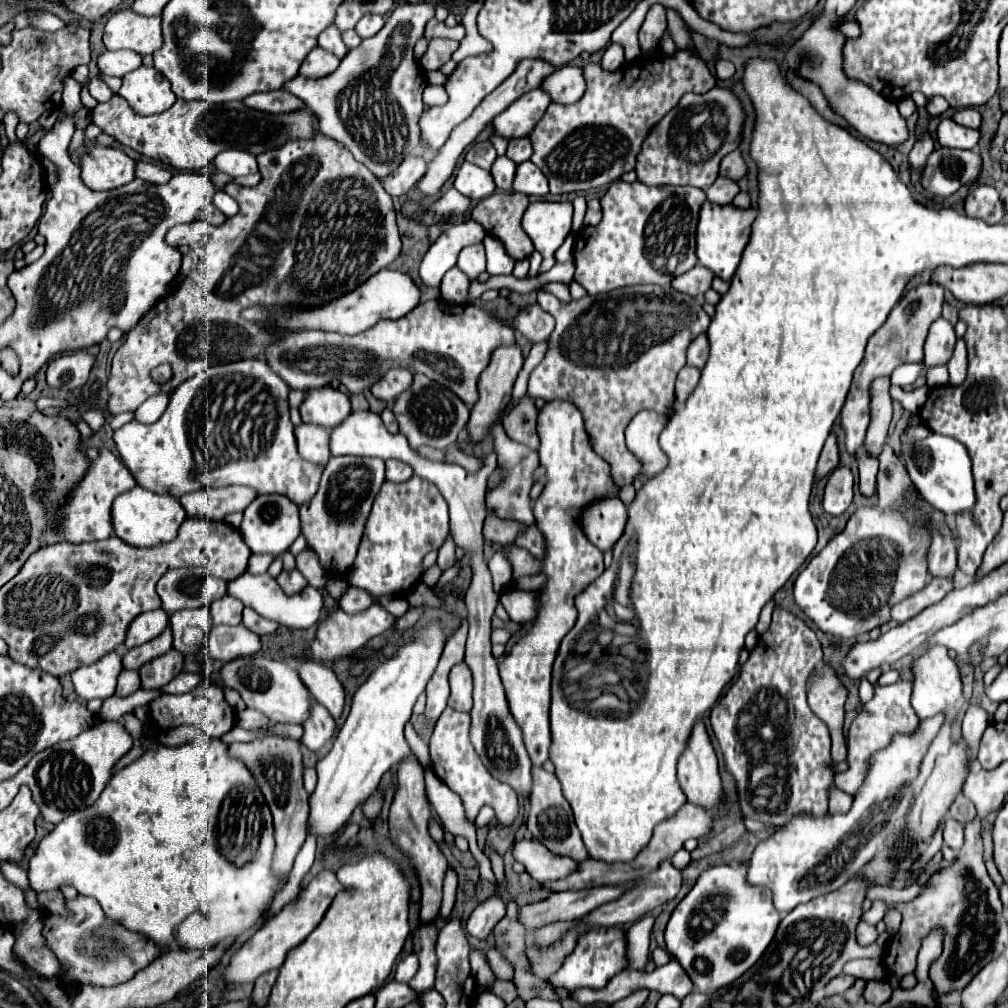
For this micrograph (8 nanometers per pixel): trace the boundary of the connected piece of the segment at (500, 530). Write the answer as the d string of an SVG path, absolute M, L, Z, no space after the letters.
M488 515L486 523L484 523L484 537L490 541L496 541L498 545L514 543L514 539L522 527L524 527L522 523L514 523L514 521L506 521L506 519Z

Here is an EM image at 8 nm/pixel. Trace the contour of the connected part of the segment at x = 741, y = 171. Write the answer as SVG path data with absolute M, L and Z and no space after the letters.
M732 151L728 153L722 163L720 163L720 177L726 177L726 179L732 179L732 181L740 181L742 177L746 175L746 163L740 155L740 151Z

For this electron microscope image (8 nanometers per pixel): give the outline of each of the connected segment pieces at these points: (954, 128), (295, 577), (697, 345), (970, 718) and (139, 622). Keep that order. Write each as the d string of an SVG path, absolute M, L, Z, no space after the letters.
M942 119L938 125L938 143L952 149L974 149L980 141L978 129L966 129L952 119Z
M294 569L294 571L290 571L290 573L282 571L282 573L276 577L276 581L278 581L278 585L282 587L282 591L284 591L286 595L296 595L296 593L300 593L300 591L308 585L306 579L302 577L302 573L300 573L298 569Z
M698 335L688 347L688 361L686 363L690 367L702 369L706 365L706 359L708 359L708 337L706 335Z
M970 705L966 709L966 715L962 719L962 737L964 737L968 753L972 757L976 757L978 745L980 745L980 737L984 733L984 729L990 725L990 721L992 721L992 717L984 709L974 707L974 705Z
M162 609L150 611L150 613L142 613L138 615L132 623L130 623L130 631L126 633L126 641L124 645L128 649L138 647L150 639L156 639L158 635L162 635L162 631L168 627L168 615Z

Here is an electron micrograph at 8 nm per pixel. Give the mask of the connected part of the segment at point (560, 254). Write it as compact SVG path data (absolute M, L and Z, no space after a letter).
M568 235L566 241L556 251L556 261L558 263L566 263L566 261L572 259L572 245L574 245L574 239L572 239L572 235Z

